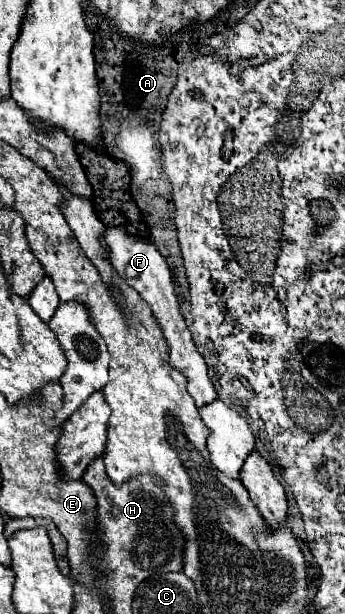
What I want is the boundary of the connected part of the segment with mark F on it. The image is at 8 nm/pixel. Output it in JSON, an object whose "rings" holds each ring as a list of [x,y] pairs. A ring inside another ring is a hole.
{"rings":[[[123,226],[107,228],[105,230],[105,242],[107,242],[107,248],[109,248],[109,260],[111,260],[113,268],[117,270],[117,274],[121,276],[121,280],[125,280],[131,288],[135,288],[139,292],[139,296],[151,306],[155,318],[161,322],[163,334],[165,334],[167,344],[169,344],[169,362],[171,362],[171,366],[175,366],[179,372],[185,374],[187,392],[193,396],[197,408],[201,408],[203,404],[215,400],[217,394],[215,394],[213,382],[207,376],[205,360],[197,352],[195,342],[191,338],[191,332],[187,330],[185,318],[179,310],[177,296],[175,296],[175,290],[173,290],[171,270],[169,270],[165,258],[161,256],[161,252],[157,250],[157,246],[151,240],[137,238],[133,234],[129,234]]]}

